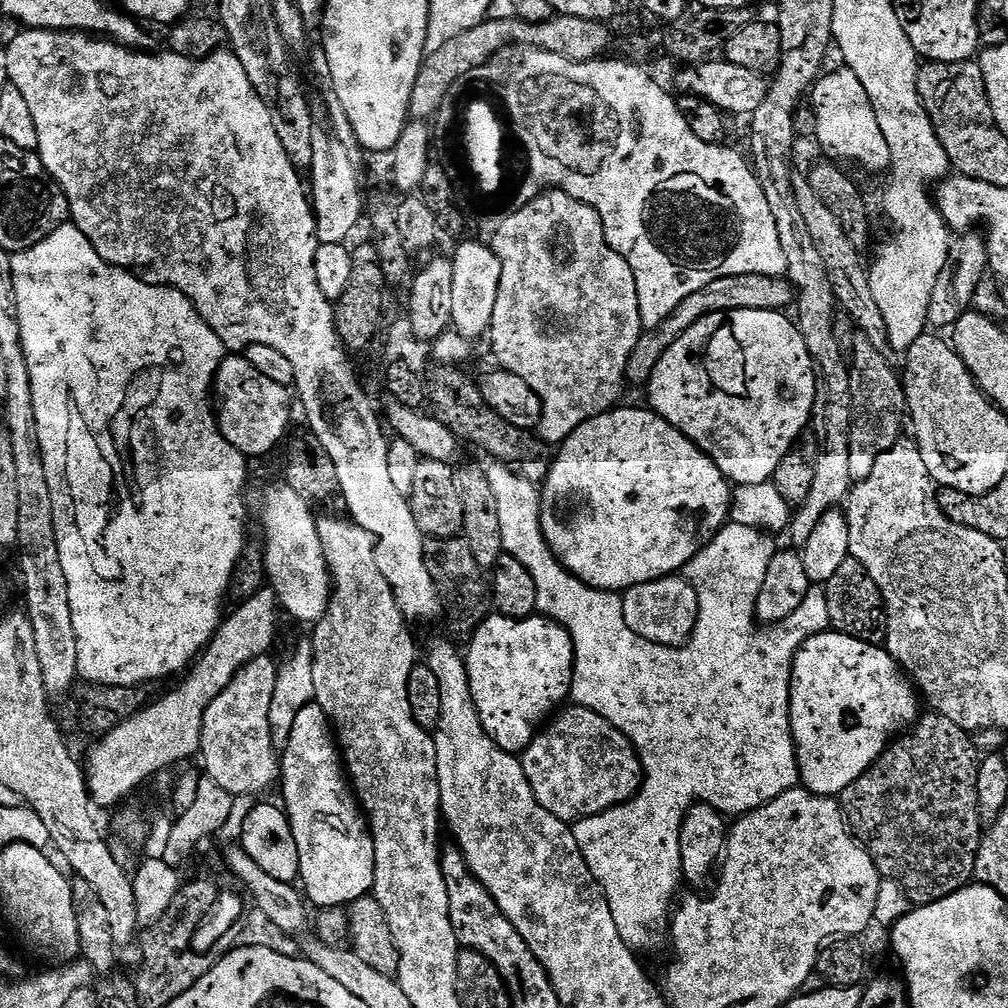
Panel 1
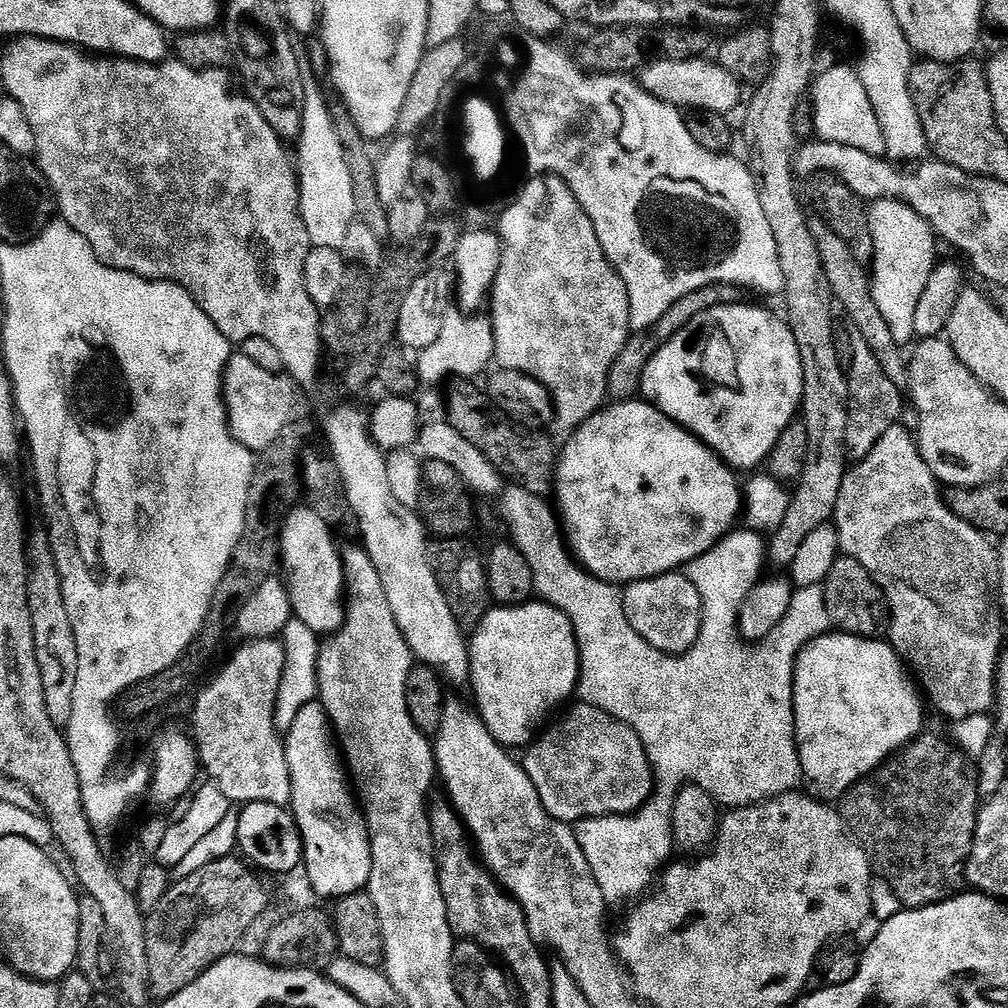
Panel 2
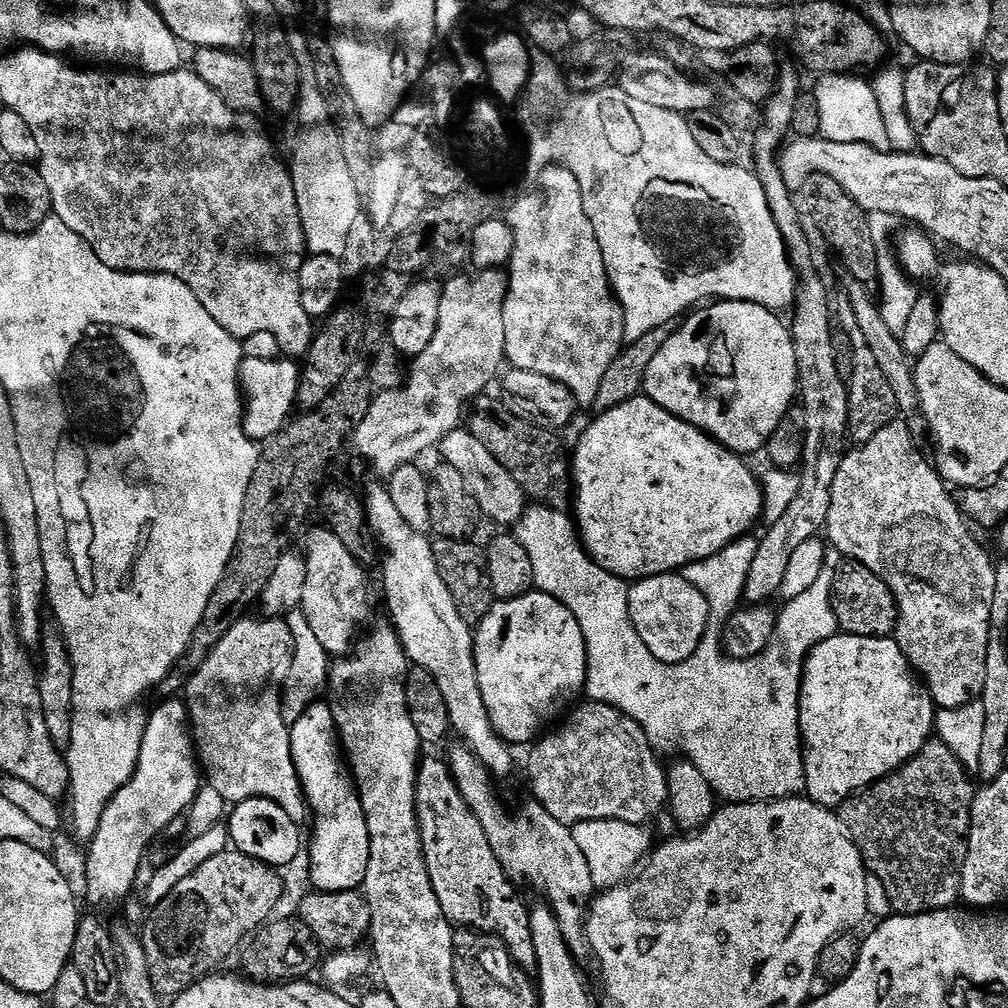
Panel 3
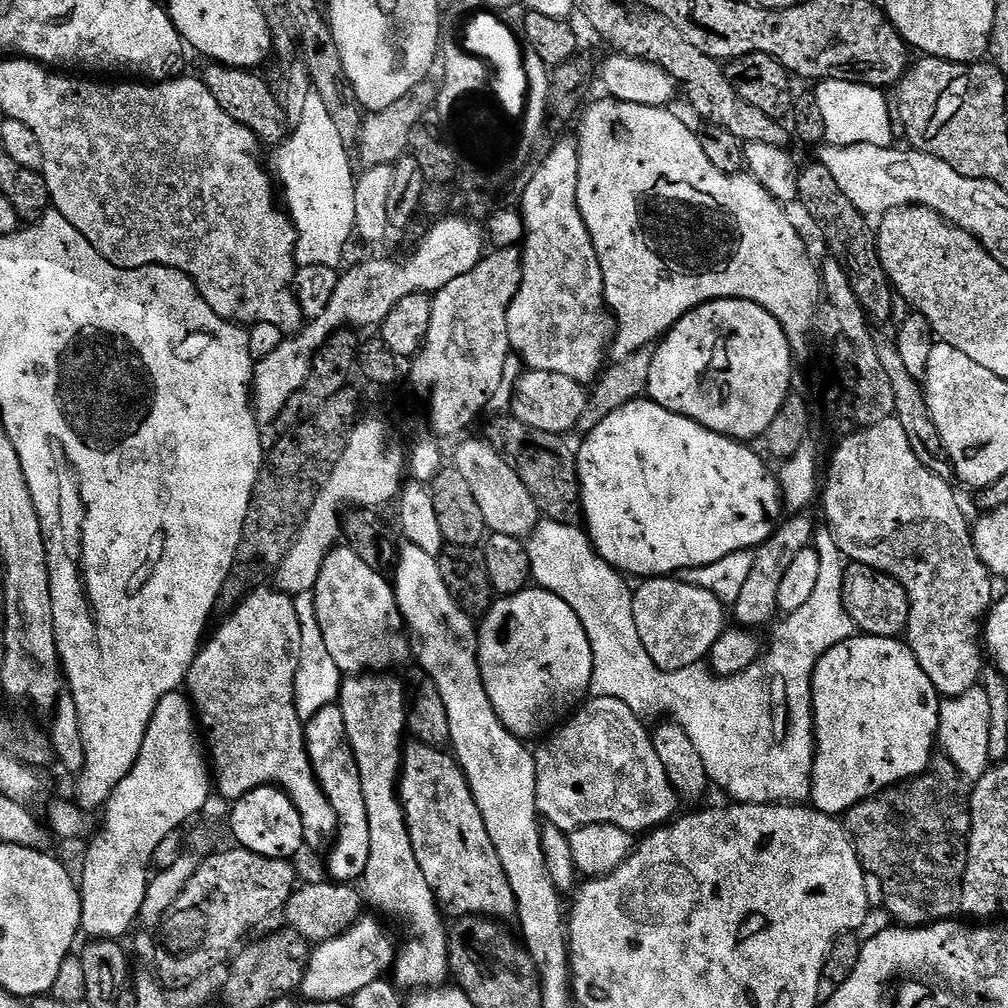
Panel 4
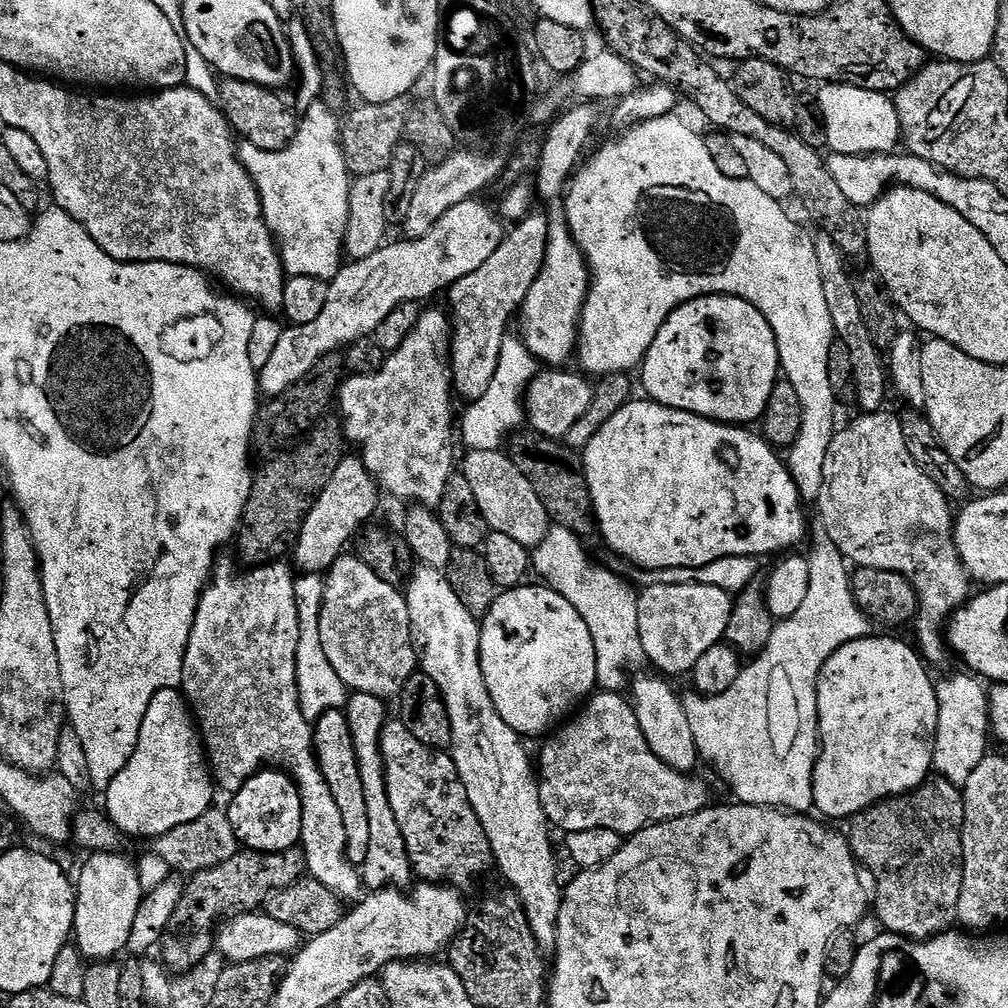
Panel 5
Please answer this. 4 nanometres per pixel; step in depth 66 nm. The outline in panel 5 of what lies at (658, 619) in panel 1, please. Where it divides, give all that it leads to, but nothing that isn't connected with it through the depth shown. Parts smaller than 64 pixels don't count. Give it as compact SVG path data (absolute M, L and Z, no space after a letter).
M695 582L671 583L652 584L634 600L638 634L647 663L652 663L657 673L668 678L680 676L683 672L684 675L691 673L694 662L698 662L698 658L702 658L710 646L724 640L726 622L730 622L734 603L733 593L718 586Z

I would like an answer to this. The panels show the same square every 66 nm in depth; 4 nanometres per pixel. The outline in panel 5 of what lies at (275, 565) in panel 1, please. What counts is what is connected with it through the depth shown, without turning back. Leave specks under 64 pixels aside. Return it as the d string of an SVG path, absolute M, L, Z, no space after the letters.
M355 554L339 556L326 573L324 600L320 604L320 633L322 650L326 650L330 666L334 666L338 678L342 678L345 688L352 692L396 698L404 689L404 683L418 671L418 648L414 643L405 593L390 586L390 582L382 582L382 578L378 578L378 574Z

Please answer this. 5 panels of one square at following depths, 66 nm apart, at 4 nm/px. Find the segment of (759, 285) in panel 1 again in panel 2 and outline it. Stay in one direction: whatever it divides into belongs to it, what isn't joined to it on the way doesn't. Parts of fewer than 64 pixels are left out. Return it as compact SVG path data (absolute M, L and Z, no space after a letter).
M711 284L702 290L694 290L694 294L688 294L686 298L676 302L670 310L666 310L666 314L662 314L662 318L658 318L658 322L654 322L652 328L646 328L643 332L635 333L626 342L622 354L618 354L614 366L611 368L610 378L608 379L609 395L618 402L639 397L642 378L650 358L654 358L654 354L658 354L658 350L662 350L662 346L666 346L666 342L670 342L670 338L674 338L674 334L678 334L678 330L690 326L690 322L694 322L694 318L706 310L727 304L738 304L741 303L741 300L742 292L736 285Z

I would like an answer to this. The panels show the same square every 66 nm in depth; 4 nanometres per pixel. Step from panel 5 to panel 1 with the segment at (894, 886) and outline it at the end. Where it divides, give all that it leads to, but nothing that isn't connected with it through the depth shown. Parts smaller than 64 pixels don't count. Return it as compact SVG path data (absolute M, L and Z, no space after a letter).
M929 711L928 716L921 715L911 728L907 729L899 738L884 749L876 761L869 766L866 774L858 778L846 790L840 793L838 803L843 811L845 821L854 833L857 840L863 844L870 854L874 866L879 870L885 880L893 880L904 891L913 905L933 904L950 894L954 894L960 888L967 888L976 871L976 855L980 849L982 839L982 821L980 819L980 807L978 806L978 770L982 759L981 753L976 747L976 741L962 726L950 722L950 718L940 715L939 712Z

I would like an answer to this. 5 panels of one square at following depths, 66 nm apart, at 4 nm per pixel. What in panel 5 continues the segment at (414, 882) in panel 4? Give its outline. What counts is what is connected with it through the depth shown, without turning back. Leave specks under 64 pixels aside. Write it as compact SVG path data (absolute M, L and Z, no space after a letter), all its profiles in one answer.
M352 692L346 705L350 734L354 738L358 758L358 774L362 774L362 794L366 794L366 815L370 822L370 854L366 854L366 862L362 866L362 884L368 890L408 886L414 880L412 863L406 854L406 842L402 838L402 830L398 830L398 818L394 818L394 810L390 810L390 798L386 794L380 735L390 719L390 713L384 704L387 703L383 696Z

